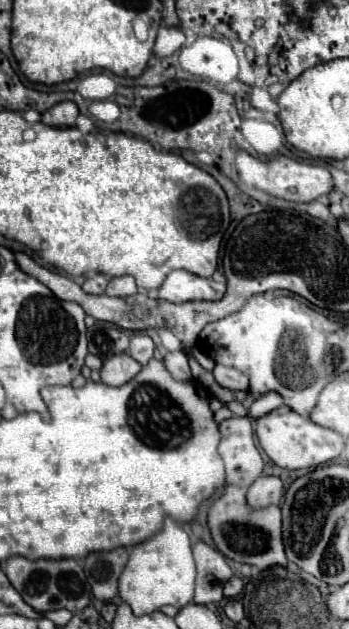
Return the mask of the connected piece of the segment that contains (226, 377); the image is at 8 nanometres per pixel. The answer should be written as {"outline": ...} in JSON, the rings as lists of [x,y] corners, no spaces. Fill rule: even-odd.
{"outline":[[[215,365],[215,369],[213,369],[213,377],[215,377],[215,381],[221,385],[221,387],[225,387],[225,389],[229,389],[229,391],[247,391],[247,387],[249,387],[249,379],[247,379],[247,375],[243,375],[241,371],[237,371],[237,369],[233,369],[233,367],[223,367],[223,365]]]}

